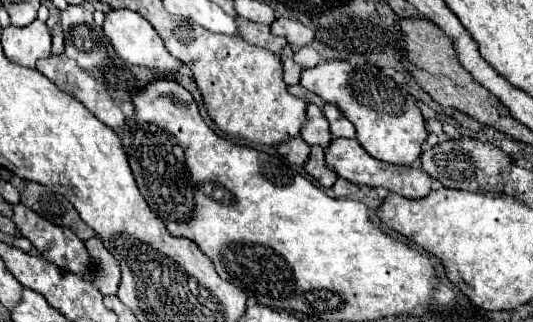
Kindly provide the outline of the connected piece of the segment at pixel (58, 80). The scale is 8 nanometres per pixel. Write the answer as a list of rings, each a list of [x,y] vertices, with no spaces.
[[[51,54],[37,62],[37,70],[43,76],[47,76],[59,90],[83,102],[83,106],[105,126],[117,130],[125,124],[123,112],[113,104],[107,90],[95,78],[91,78],[83,68],[79,68],[75,60],[67,58],[65,54],[61,56]]]

